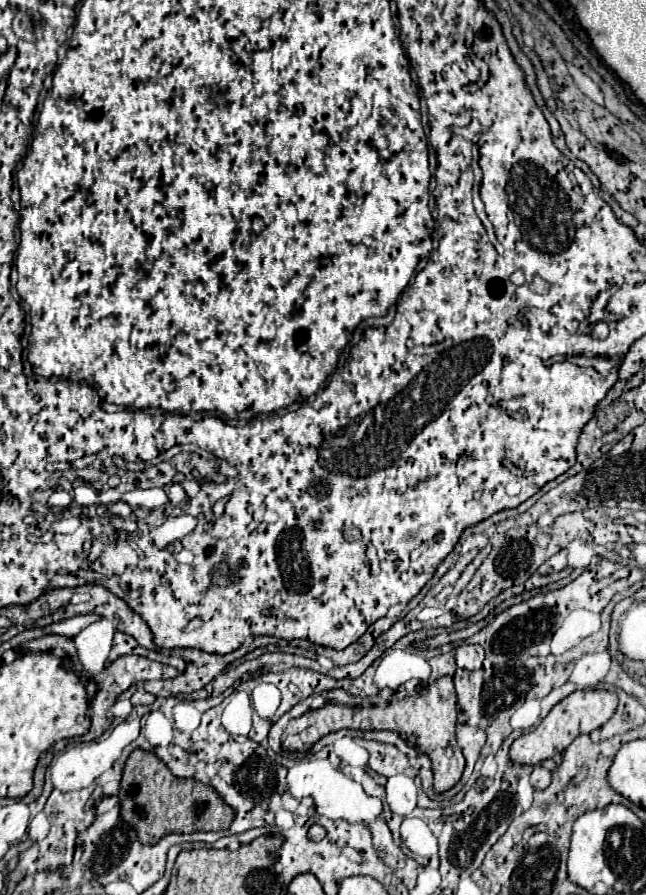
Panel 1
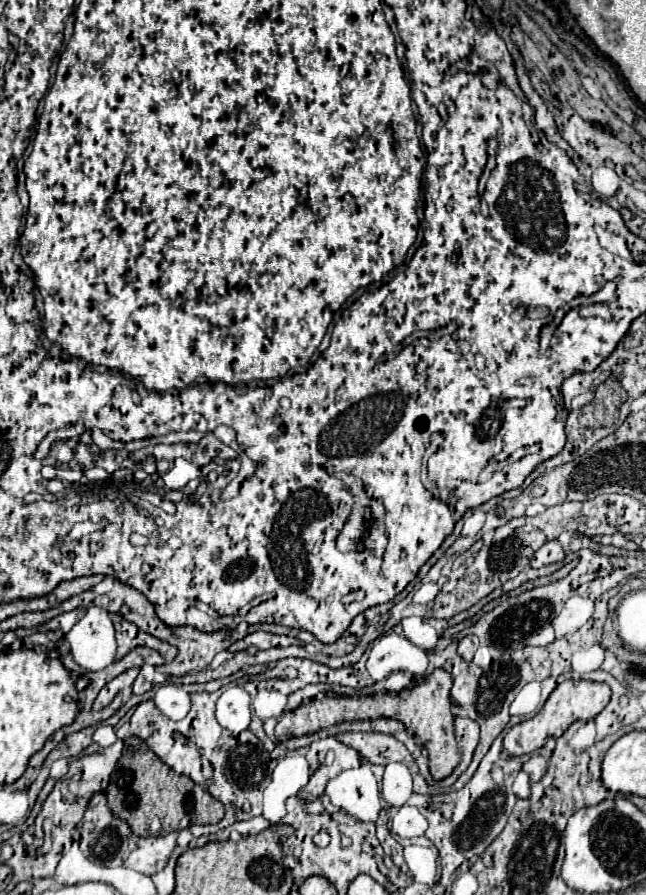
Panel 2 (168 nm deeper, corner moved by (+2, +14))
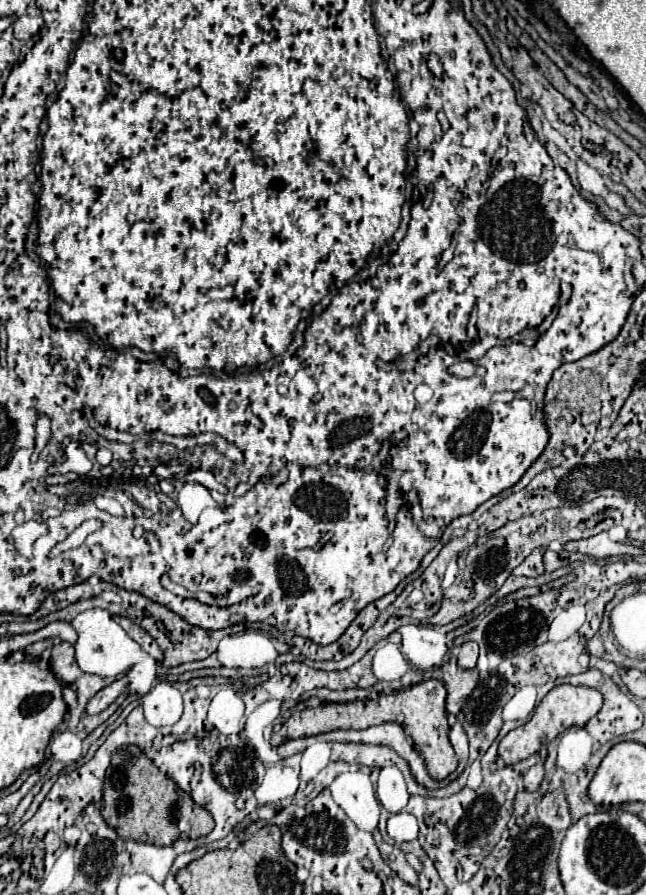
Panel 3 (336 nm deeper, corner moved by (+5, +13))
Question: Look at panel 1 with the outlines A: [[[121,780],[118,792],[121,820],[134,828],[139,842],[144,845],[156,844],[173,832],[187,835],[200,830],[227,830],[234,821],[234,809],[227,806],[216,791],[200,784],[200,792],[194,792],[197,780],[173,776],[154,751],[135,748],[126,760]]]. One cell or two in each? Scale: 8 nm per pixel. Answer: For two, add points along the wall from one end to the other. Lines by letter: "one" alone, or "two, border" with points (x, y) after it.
A: one

